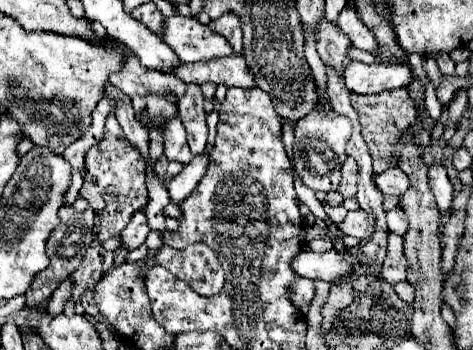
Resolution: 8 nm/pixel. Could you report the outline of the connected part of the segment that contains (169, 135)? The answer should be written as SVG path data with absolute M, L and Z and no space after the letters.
M177 116L171 118L165 126L165 156L171 162L179 162L181 166L187 166L193 160L185 138L185 128Z

